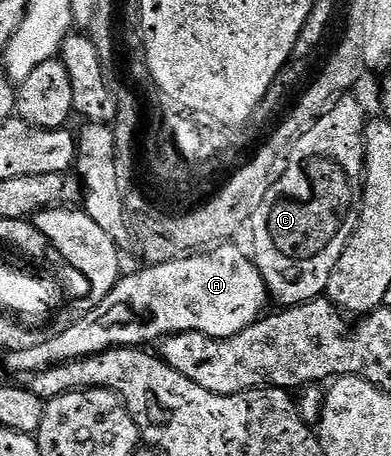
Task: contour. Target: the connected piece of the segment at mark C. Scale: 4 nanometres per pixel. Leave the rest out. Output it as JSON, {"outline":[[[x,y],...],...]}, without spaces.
{"outline":[[[354,97],[341,99],[333,109],[324,113],[295,141],[286,163],[286,172],[274,180],[264,201],[254,211],[248,231],[254,234],[252,258],[266,282],[271,300],[283,308],[296,307],[309,299],[323,294],[336,269],[336,261],[344,253],[348,241],[358,227],[358,216],[362,214],[362,180],[366,174],[366,125],[368,115],[362,112]]]}

